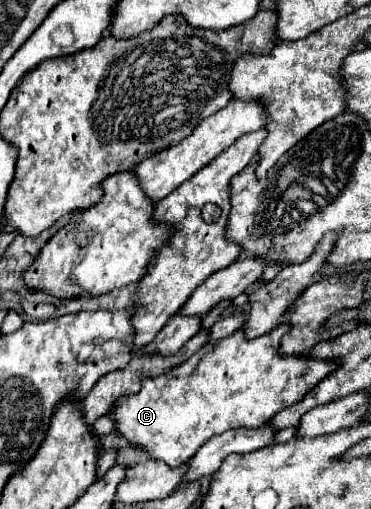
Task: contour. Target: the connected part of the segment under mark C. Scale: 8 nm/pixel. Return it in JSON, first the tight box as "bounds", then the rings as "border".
{"bounds":[111,324,331,468],"border":[[[281,324],[255,340],[245,340],[243,332],[237,330],[219,342],[207,343],[175,370],[169,370],[159,378],[145,378],[139,394],[123,398],[111,410],[115,432],[129,444],[145,450],[151,458],[175,468],[187,464],[195,452],[215,434],[233,428],[259,428],[267,424],[279,410],[303,400],[303,394],[307,394],[311,386],[317,386],[323,374],[331,372],[331,362],[303,362],[301,356],[281,356],[279,340],[287,328],[287,324]]]}

